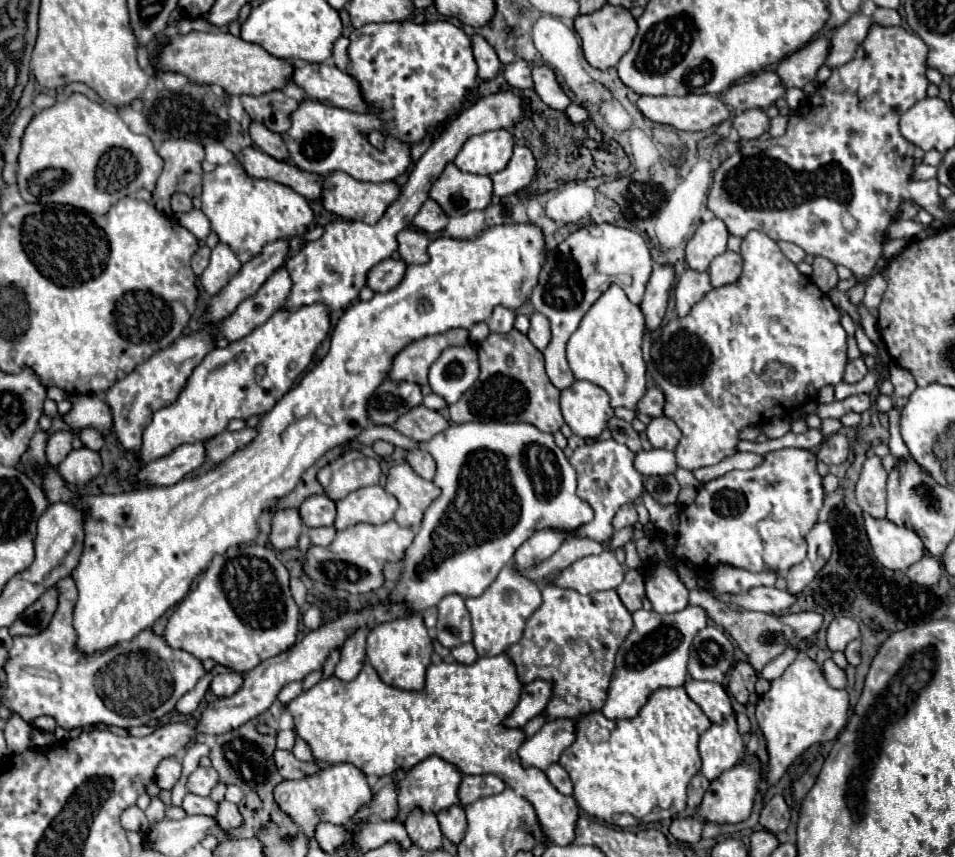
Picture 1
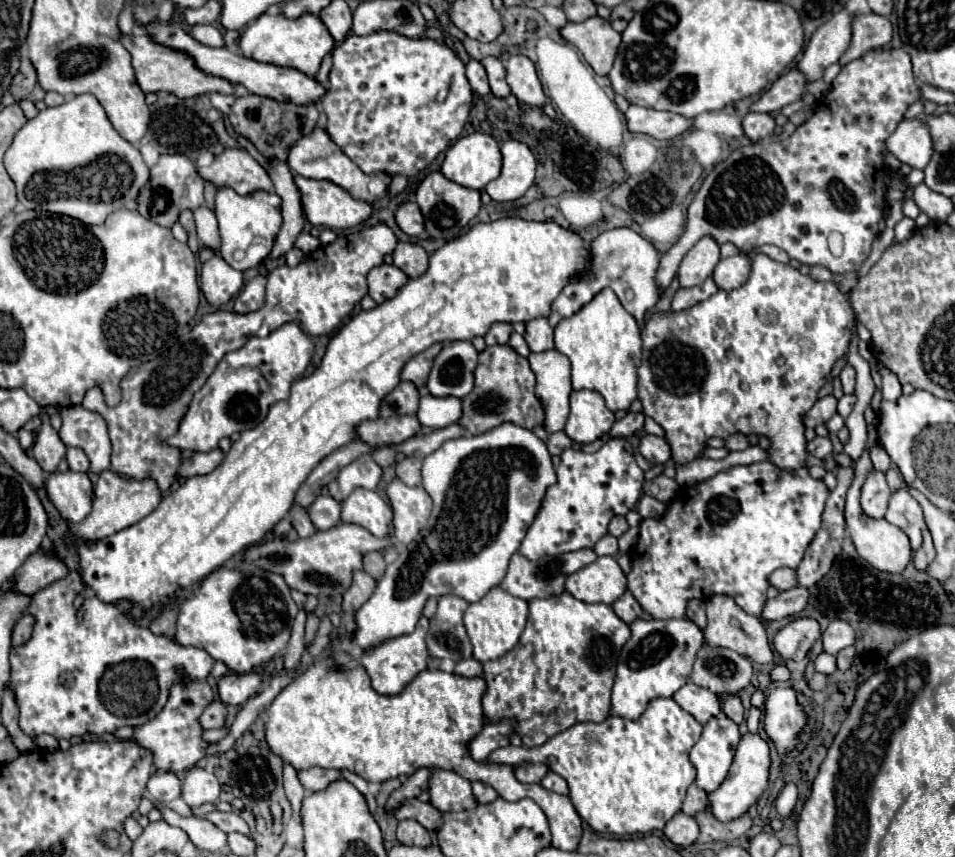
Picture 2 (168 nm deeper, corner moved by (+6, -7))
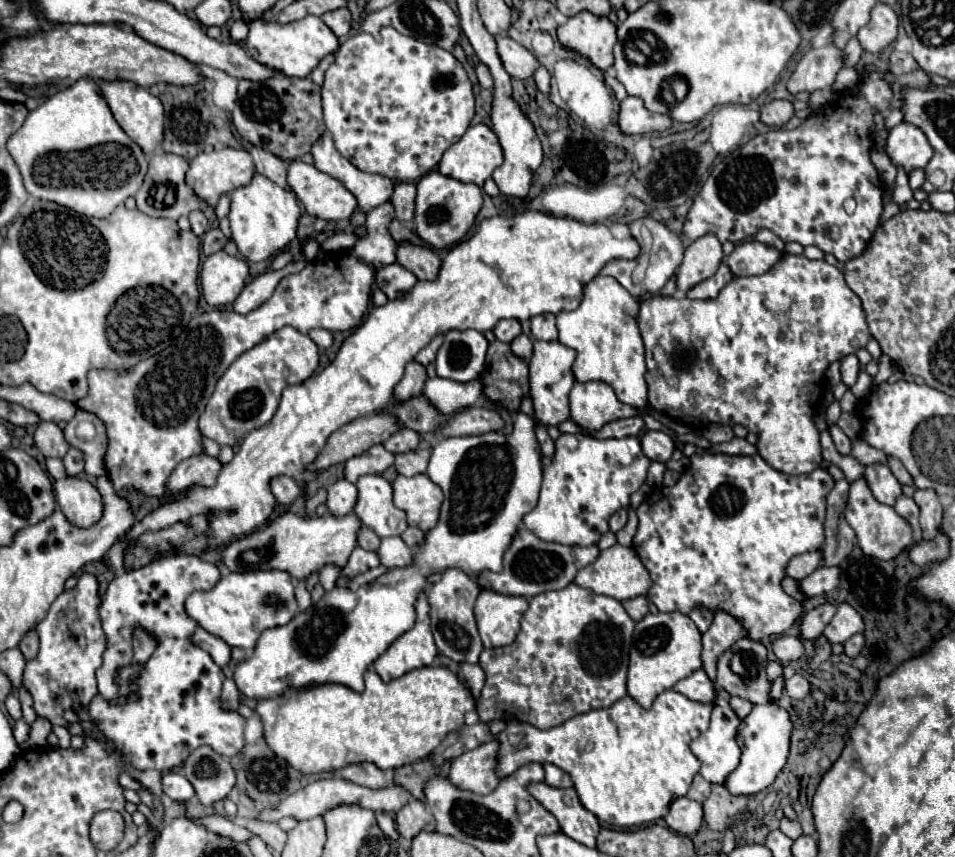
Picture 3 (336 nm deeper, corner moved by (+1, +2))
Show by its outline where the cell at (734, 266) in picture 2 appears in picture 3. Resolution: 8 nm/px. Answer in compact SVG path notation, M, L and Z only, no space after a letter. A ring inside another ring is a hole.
M747 240L735 246L735 250L725 258L725 264L731 268L733 276L753 276L767 272L779 258L779 250L759 244L757 240Z

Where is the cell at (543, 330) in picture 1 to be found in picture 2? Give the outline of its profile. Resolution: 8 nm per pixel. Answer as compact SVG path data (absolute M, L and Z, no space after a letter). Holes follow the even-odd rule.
M532 319L526 323L526 333L524 333L524 339L530 347L530 351L534 353L540 353L540 351L548 351L554 347L554 341L552 341L552 333L554 329L550 327L548 319Z

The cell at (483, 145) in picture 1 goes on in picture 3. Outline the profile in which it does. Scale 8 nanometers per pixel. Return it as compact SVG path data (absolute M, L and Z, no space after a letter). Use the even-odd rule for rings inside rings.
M475 124L475 126L469 126L467 132L461 136L461 140L457 140L443 154L443 158L439 162L439 172L445 176L451 176L455 180L461 180L461 182L473 182L477 186L483 186L483 182L487 178L491 178L493 170L499 168L501 164L503 164L503 150L501 150L497 134L485 124Z

